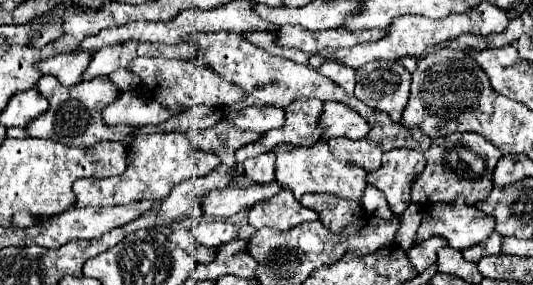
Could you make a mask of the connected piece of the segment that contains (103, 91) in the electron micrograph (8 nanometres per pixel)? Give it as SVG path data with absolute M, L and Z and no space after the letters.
M42 76L38 80L36 88L42 96L48 98L50 108L42 116L38 116L34 122L30 122L30 128L26 128L28 136L56 138L58 142L62 142L66 146L86 148L86 146L94 146L96 142L102 142L102 140L120 142L124 136L134 132L134 128L130 128L130 126L116 128L116 126L102 124L102 110L118 96L116 86L108 78L94 78L90 82L80 82L76 86L64 88L56 78Z

